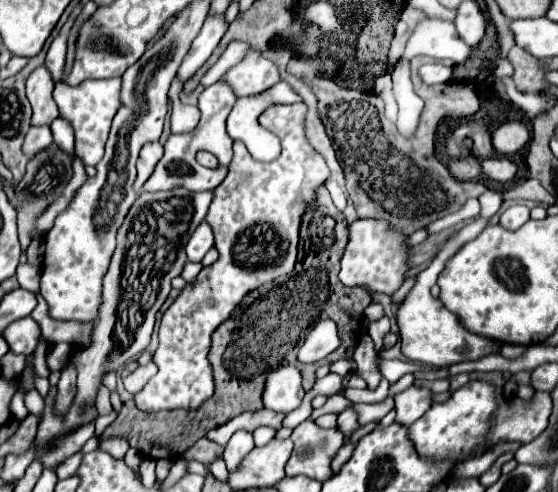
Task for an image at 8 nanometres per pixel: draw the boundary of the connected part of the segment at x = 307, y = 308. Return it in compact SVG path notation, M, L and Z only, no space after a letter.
M321 187L315 207L303 217L299 257L291 279L285 277L285 283L279 285L283 280L278 278L247 294L235 313L215 331L209 349L209 363L215 379L213 397L197 411L173 409L150 414L142 413L133 400L124 402L117 418L105 429L103 437L123 437L131 447L143 451L147 457L177 457L209 429L227 423L243 411L263 409L261 385L265 375L283 359L284 363L300 368L303 389L311 389L315 383L315 365L304 365L298 361L297 345L301 341L301 333L317 319L333 319L337 323L341 337L339 359L351 357L353 339L359 337L363 311L371 303L371 295L365 287L345 287L337 277L347 241L349 223L333 205L327 189Z

